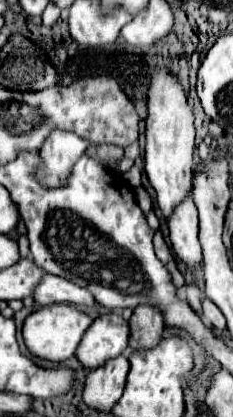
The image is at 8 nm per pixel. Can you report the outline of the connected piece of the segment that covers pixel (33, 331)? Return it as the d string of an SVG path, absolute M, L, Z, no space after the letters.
M52 304L52 306L44 306L36 312L32 312L26 320L24 320L24 328L22 328L22 336L24 336L24 342L28 346L28 350L34 354L34 356L40 356L40 358L46 358L50 362L64 362L68 360L70 356L74 356L80 340L82 340L82 334L88 330L88 326L92 324L92 318L82 312L78 306L74 304Z

